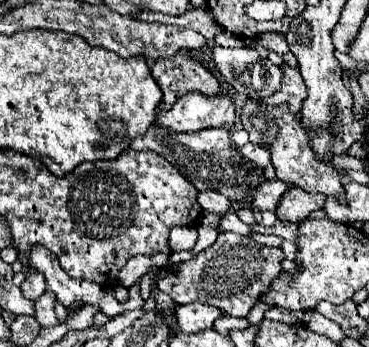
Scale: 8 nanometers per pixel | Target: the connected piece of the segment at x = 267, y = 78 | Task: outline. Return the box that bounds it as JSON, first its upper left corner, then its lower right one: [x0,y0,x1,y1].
[213,47,283,97]

